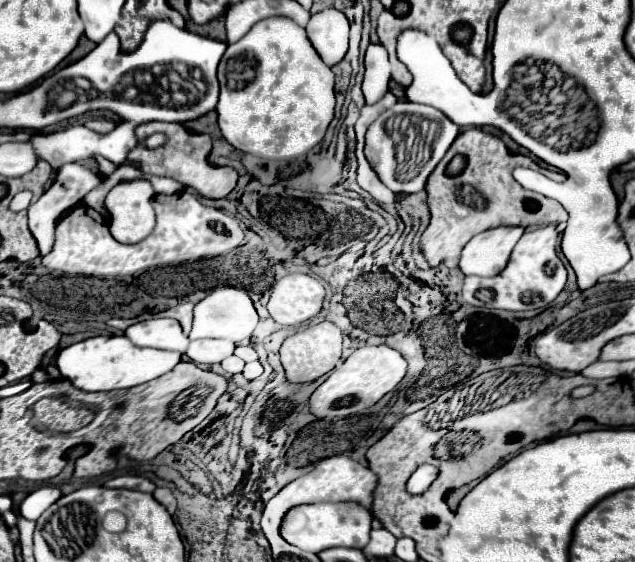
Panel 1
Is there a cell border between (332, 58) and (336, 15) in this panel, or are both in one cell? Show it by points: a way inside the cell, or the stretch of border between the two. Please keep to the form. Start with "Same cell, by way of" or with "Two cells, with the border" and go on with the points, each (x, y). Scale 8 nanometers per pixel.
Same cell, by way of (336, 37)

